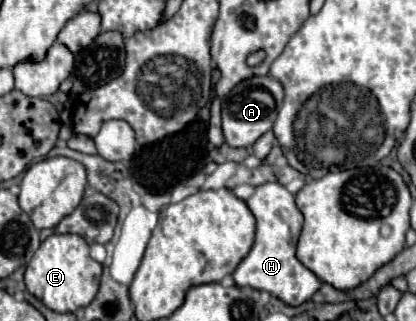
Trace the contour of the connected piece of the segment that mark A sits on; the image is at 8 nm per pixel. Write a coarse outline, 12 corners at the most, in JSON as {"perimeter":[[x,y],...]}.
{"perimeter":[[270,75],[238,83],[222,101],[230,147],[272,129],[282,85]]}

